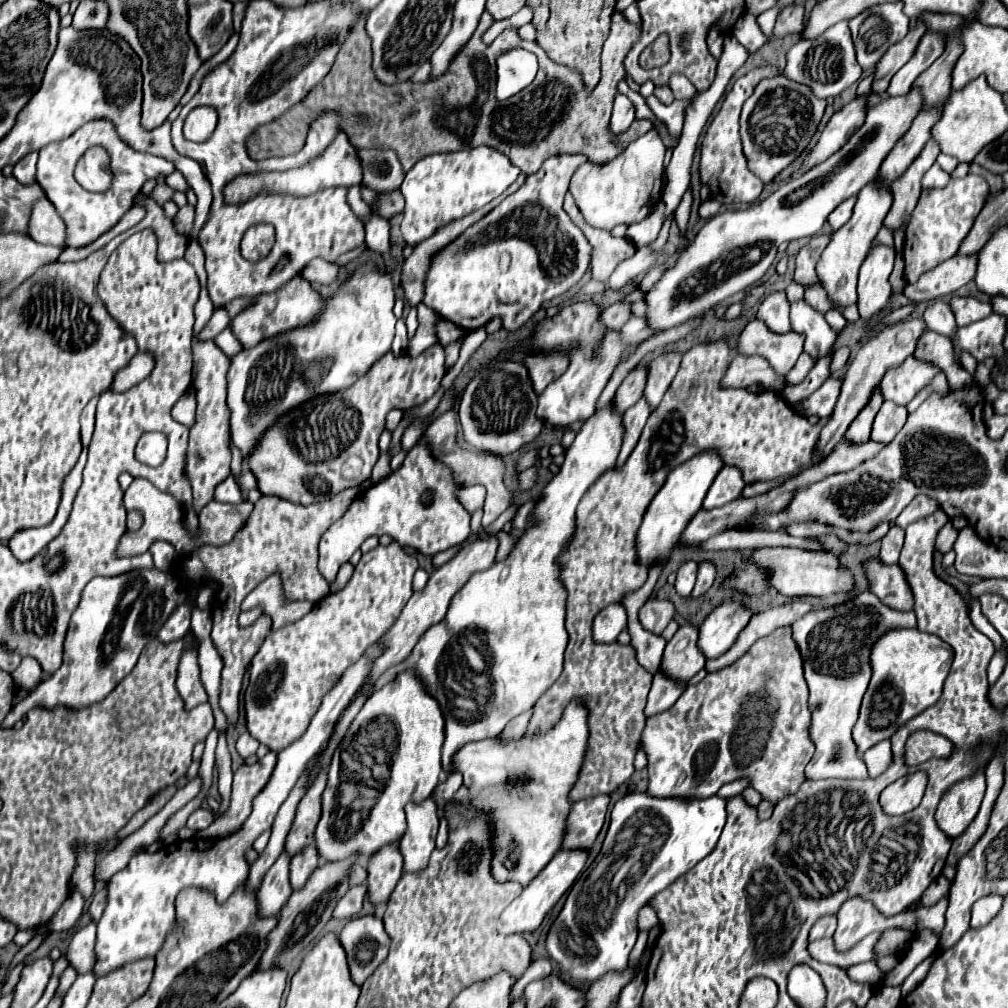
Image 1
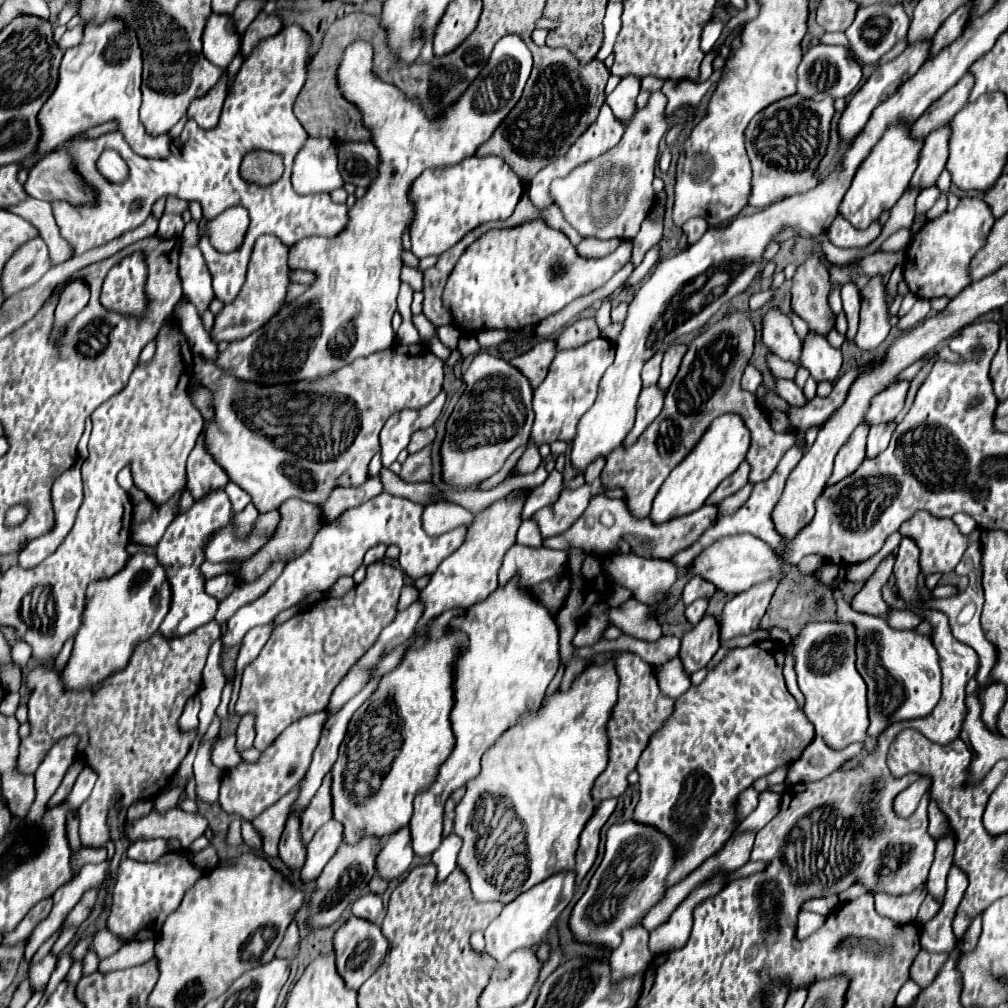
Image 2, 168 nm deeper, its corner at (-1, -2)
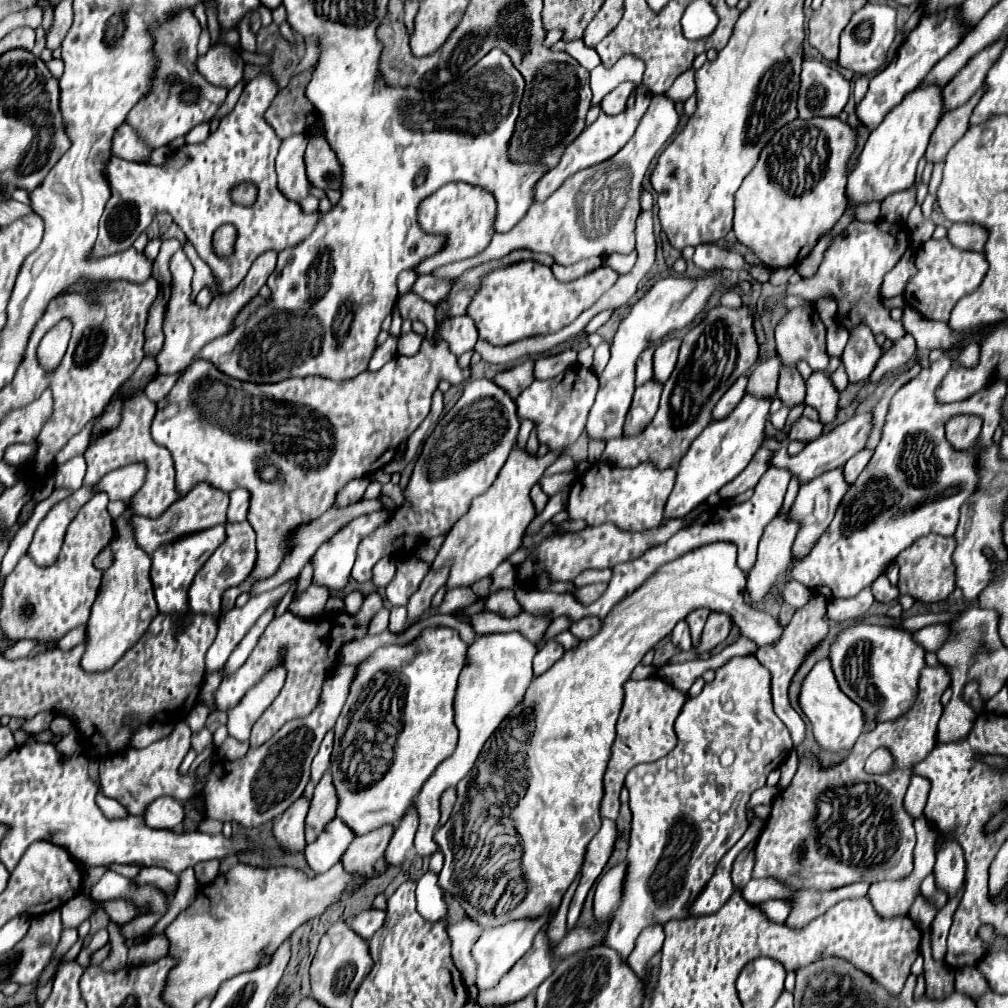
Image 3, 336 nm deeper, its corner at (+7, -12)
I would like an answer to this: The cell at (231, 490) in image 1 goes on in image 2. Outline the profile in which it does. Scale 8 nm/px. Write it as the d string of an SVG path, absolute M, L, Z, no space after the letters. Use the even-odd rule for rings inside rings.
M229 481L229 483L225 485L225 493L227 493L227 495L229 495L229 499L231 499L233 513L243 511L243 509L245 509L245 505L251 501L249 493L247 493L247 491L243 491L243 489L241 489L237 483L233 483L233 481Z

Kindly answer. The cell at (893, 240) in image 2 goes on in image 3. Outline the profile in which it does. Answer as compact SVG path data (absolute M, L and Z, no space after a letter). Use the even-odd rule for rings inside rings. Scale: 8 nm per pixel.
M885 219L871 223L853 221L845 229L845 233L831 243L819 271L809 279L799 281L797 285L787 285L787 295L799 295L803 299L831 297L837 303L837 325L851 331L853 325L865 323L873 331L873 335L881 333L895 343L907 331L903 329L903 324L891 319L889 309L883 305L881 283L885 273L889 273L897 265L907 247L909 237L903 223L897 223L895 229L895 223L889 223Z

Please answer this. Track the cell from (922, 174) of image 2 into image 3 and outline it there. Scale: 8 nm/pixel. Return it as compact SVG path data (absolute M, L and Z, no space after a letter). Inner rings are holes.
M985 85L967 101L963 103L961 107L955 107L951 111L945 111L939 125L935 127L933 135L931 135L931 141L929 141L929 147L927 147L927 153L925 153L925 159L931 161L931 163L939 163L947 157L947 151L965 135L965 131L969 129L969 117L971 117L971 111L973 107L979 103L979 99L983 97L985 93Z

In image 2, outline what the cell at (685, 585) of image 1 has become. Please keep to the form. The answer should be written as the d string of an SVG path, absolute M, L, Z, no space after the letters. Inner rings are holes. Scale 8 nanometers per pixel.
M693 575L689 581L687 581L687 585L683 587L683 601L685 601L685 605L689 605L691 601L695 601L695 599L699 599L699 597L711 597L715 593L715 585L713 583L709 583L707 579L703 579L701 575Z

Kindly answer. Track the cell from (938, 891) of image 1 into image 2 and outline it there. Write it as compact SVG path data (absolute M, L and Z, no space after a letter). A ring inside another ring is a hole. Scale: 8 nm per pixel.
M927 895L925 901L921 903L921 909L919 909L919 915L917 915L917 923L919 923L919 925L927 923L937 911L939 911L939 903L937 903L931 895Z

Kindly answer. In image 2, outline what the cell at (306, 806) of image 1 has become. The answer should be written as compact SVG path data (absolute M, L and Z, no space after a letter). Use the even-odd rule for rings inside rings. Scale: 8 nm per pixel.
M327 773L323 777L323 783L319 787L319 791L315 793L315 797L311 799L309 807L303 811L301 815L301 837L303 837L303 843L307 845L315 831L327 823L331 819L331 775Z

